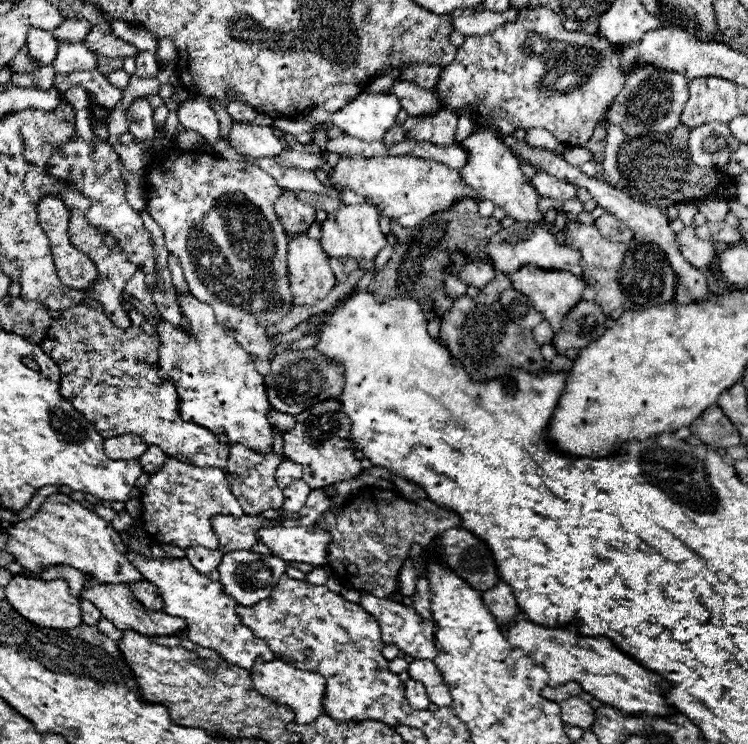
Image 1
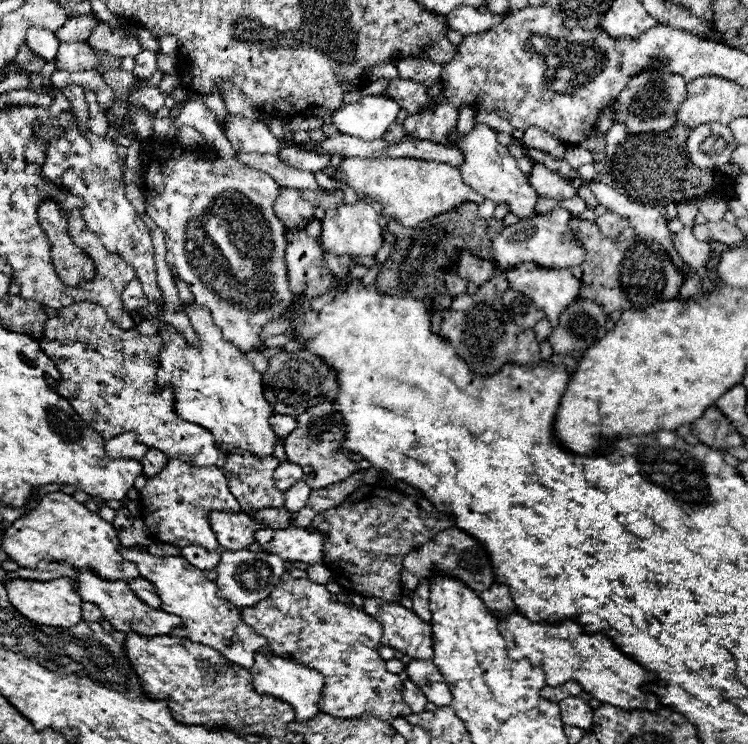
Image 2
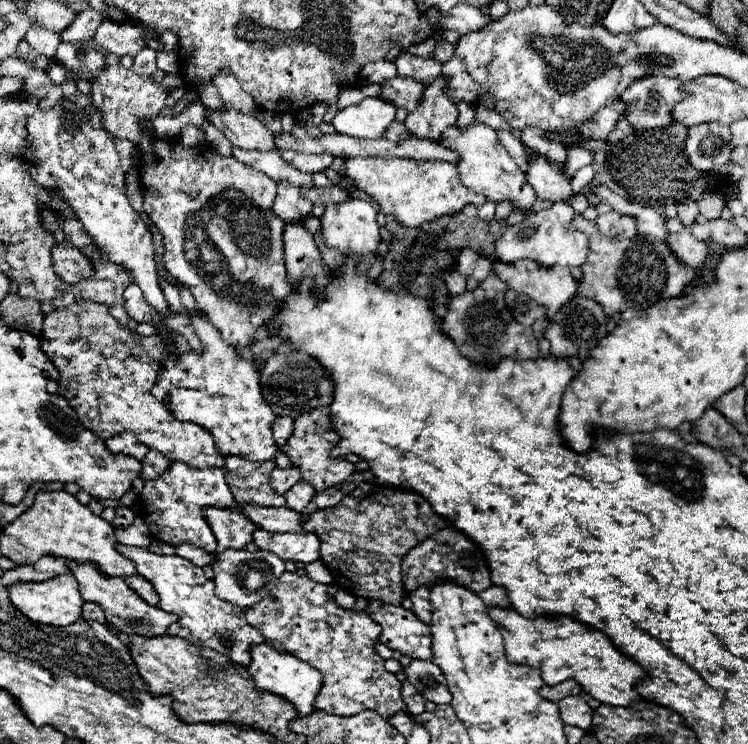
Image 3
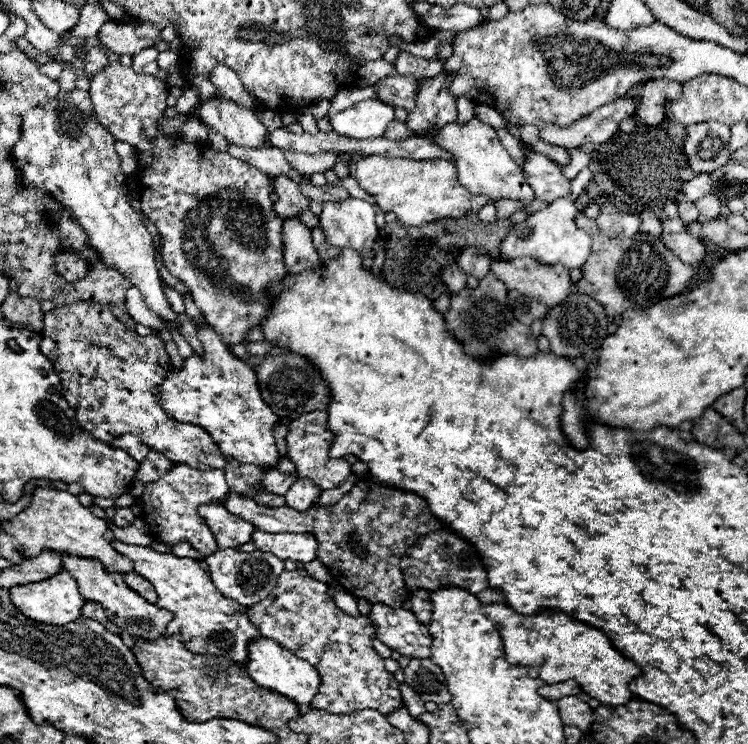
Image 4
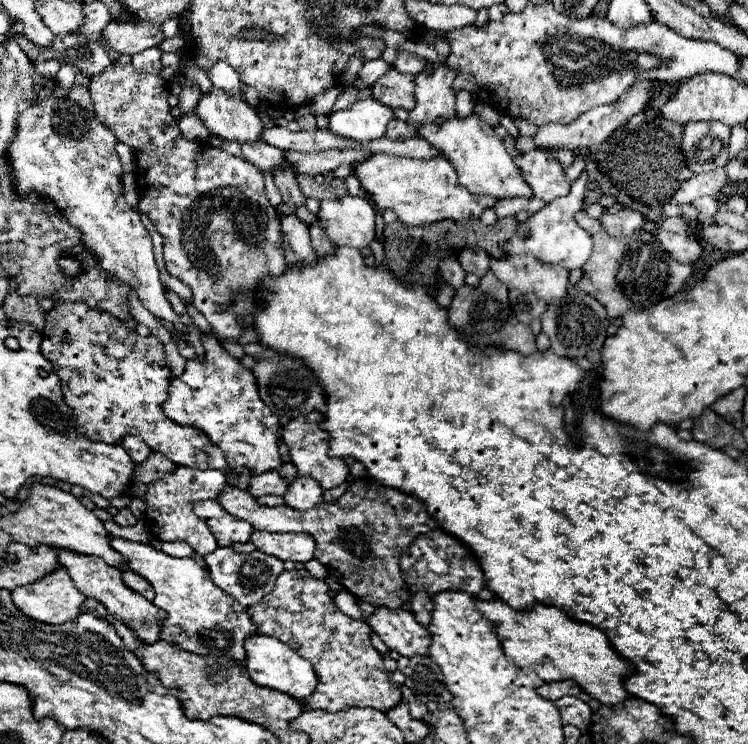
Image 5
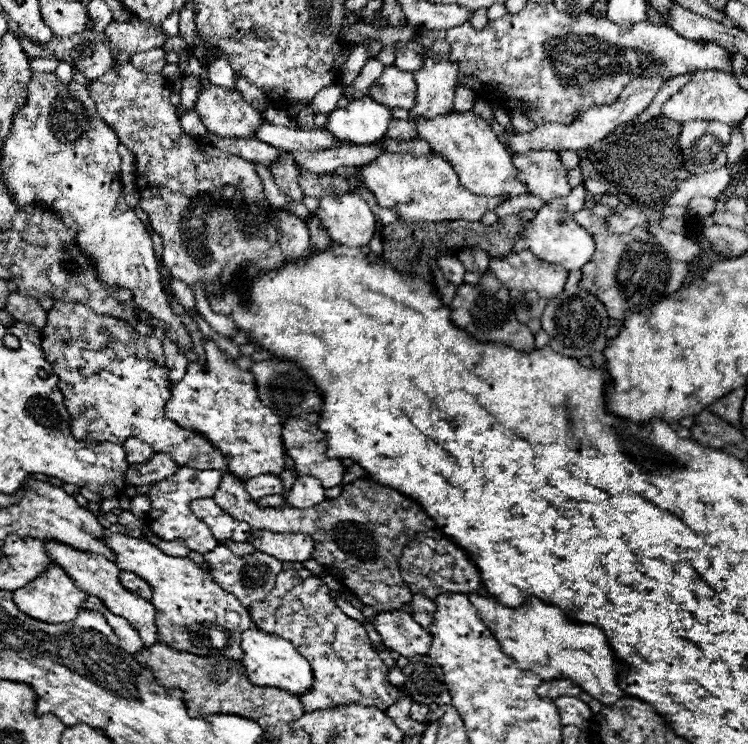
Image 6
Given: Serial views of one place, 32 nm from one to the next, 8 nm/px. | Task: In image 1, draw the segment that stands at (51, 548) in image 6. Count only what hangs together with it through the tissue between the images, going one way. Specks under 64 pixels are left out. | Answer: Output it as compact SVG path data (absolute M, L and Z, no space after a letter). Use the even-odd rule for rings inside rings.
M84 574L86 584L82 588L82 600L92 602L96 608L100 608L102 616L106 620L110 620L118 630L126 632L126 630L136 630L136 632L144 632L148 636L172 636L178 630L184 630L186 624L184 620L176 618L176 616L168 616L166 612L152 612L148 608L144 608L132 594L132 590L124 584L96 584L96 580L92 580L92 576Z

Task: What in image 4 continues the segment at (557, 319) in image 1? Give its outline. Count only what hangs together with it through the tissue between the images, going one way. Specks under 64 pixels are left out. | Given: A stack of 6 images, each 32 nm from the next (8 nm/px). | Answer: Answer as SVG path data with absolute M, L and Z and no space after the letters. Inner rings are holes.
M528 256L516 260L492 260L490 270L510 290L530 294L546 306L556 306L574 288L570 272L564 266L544 266Z

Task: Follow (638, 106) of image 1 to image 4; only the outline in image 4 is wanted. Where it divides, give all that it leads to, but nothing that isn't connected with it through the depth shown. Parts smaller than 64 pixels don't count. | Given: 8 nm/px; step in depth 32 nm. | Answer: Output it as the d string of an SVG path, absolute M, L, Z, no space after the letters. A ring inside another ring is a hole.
M648 80L644 86L644 102L634 116L640 116L642 124L660 124L666 120L664 108L680 96L682 84L676 80Z

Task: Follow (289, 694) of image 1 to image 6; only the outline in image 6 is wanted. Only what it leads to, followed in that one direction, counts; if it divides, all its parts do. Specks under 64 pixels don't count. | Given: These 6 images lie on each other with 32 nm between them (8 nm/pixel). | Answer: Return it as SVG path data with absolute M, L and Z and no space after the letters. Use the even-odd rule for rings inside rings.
M254 626L252 630L244 632L242 648L244 648L242 664L246 668L246 676L250 678L250 682L254 686L276 686L276 688L288 690L296 696L310 690L312 668L310 668L308 660L304 660L288 640L284 640L276 634L268 634L268 632L260 630L258 626Z

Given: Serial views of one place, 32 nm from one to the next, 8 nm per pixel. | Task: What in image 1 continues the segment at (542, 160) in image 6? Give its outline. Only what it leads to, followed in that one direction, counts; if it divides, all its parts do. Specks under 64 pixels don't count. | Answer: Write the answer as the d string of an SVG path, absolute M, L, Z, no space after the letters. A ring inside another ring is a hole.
M536 170L532 182L530 182L536 192L544 198L554 198L554 200L570 200L576 196L576 188L564 180L558 180L556 176L550 176L544 170Z

